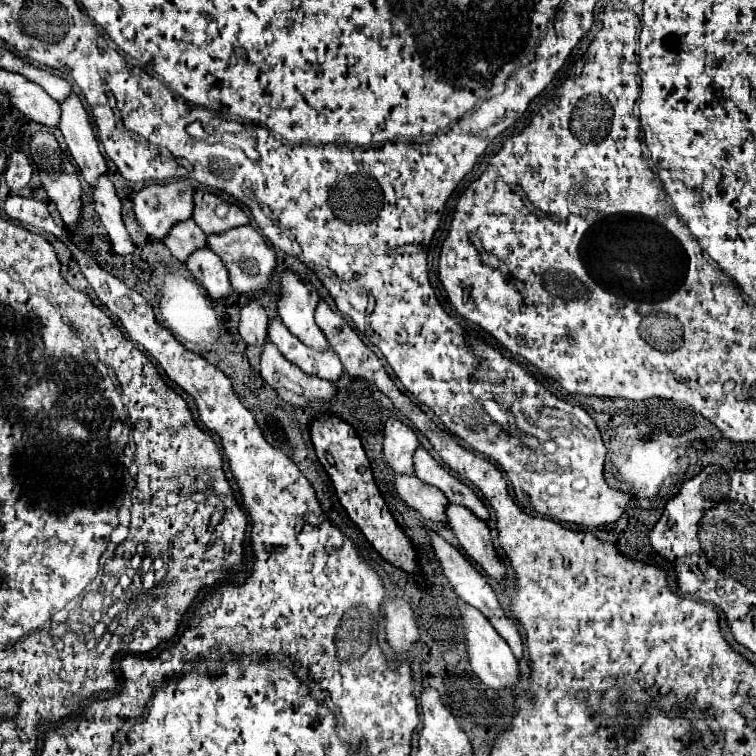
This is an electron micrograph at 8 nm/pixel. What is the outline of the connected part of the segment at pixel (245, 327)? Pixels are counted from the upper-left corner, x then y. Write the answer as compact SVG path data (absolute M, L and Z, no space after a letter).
M249 299L249 303L241 309L239 335L249 345L263 345L267 341L267 313L257 299Z

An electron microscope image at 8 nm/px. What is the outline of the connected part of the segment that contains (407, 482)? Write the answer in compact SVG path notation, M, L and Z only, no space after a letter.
M395 475L395 487L399 497L409 507L419 511L425 519L447 525L445 507L449 505L449 501L437 487L423 483L415 475Z

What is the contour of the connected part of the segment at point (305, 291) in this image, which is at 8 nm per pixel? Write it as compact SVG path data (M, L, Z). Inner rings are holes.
M283 271L279 273L279 289L281 293L277 295L277 305L283 325L307 347L327 351L329 343L313 319L319 303L319 293L315 287L297 273Z

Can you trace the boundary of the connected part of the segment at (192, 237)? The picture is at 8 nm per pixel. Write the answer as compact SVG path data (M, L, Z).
M189 219L185 223L177 223L163 243L179 261L185 261L193 251L207 247L207 235L193 223L193 219Z

